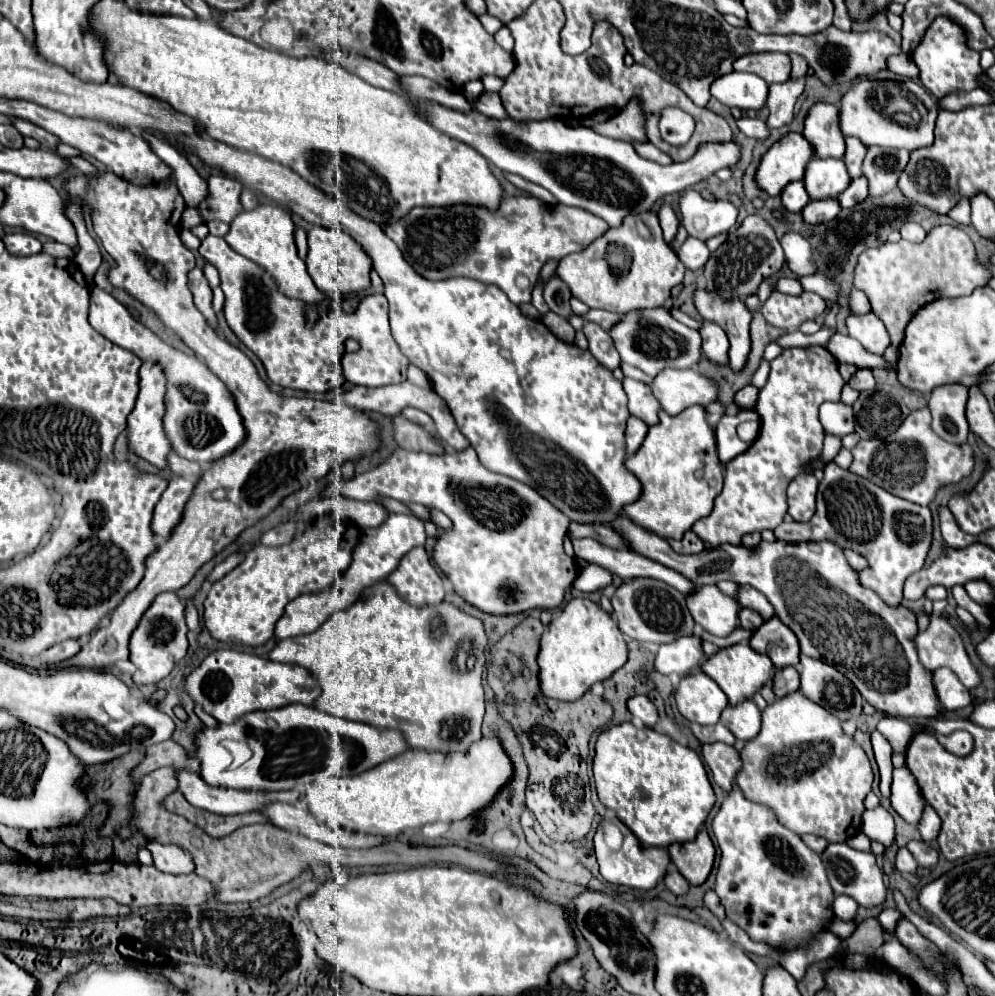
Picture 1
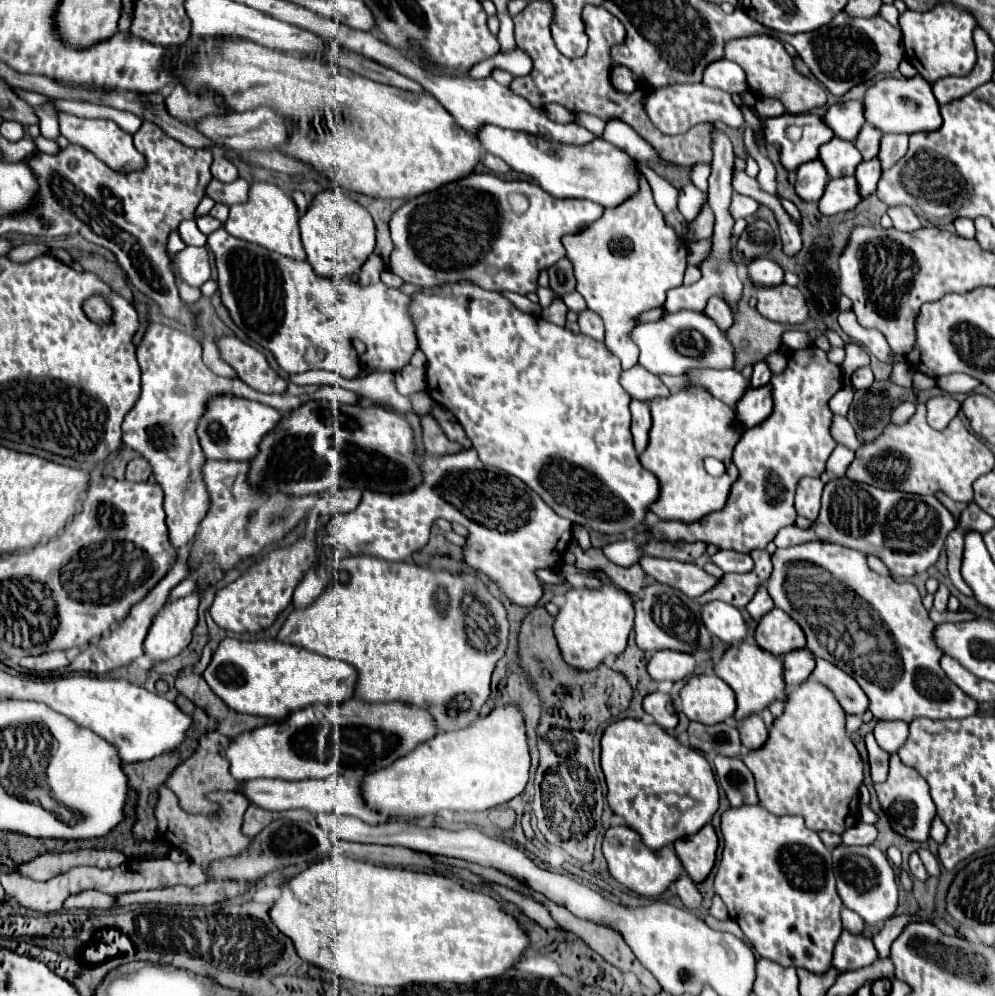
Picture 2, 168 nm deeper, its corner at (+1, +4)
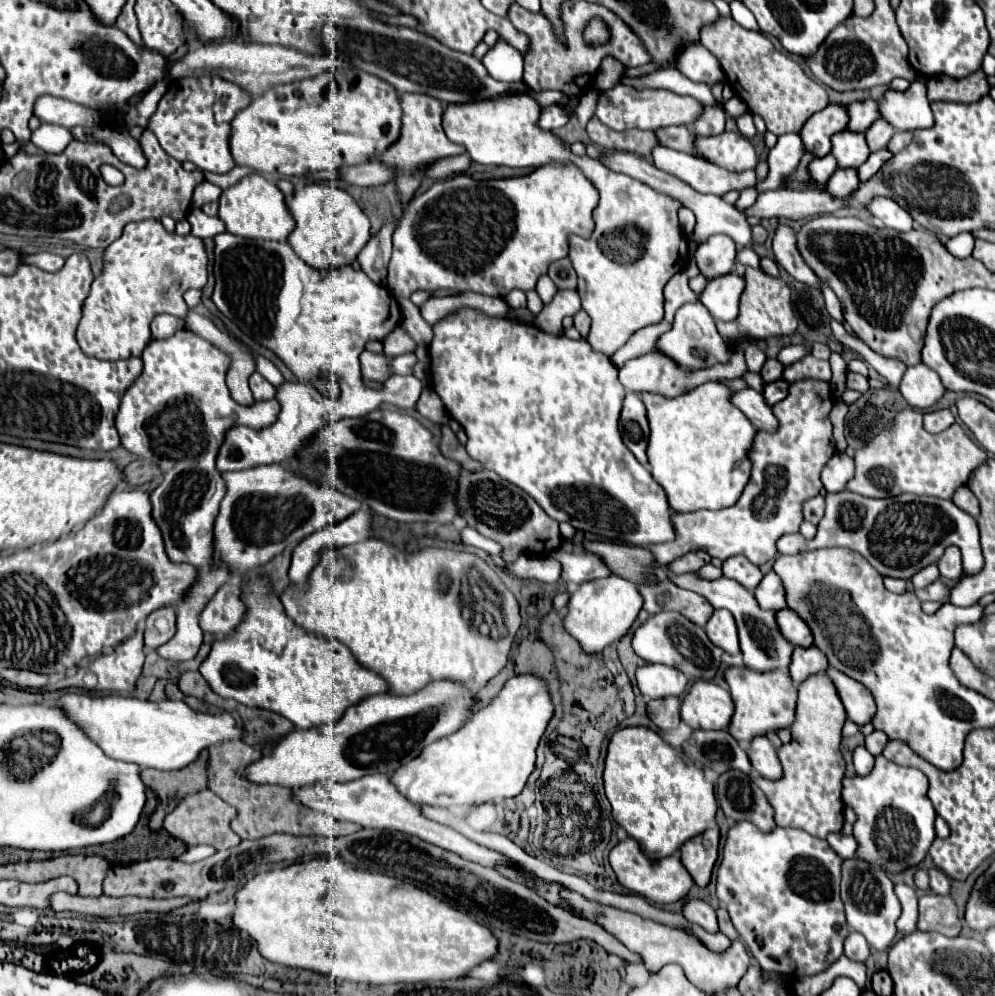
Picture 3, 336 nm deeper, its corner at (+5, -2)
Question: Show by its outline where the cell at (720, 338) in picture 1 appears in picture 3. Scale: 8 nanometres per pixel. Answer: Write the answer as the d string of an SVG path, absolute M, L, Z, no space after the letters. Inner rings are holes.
M735 271L707 281L699 301L709 309L715 319L733 321L739 315L739 297L745 289L745 279Z

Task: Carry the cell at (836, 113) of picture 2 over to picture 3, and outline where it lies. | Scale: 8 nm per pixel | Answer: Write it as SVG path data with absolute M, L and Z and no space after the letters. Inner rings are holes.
M873 99L857 101L847 105L849 111L849 129L867 131L875 119L879 119L879 103Z

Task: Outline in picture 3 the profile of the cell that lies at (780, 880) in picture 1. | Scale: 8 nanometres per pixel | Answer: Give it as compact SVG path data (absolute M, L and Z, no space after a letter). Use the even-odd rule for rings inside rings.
M739 821L735 823L729 833L727 833L727 841L723 847L723 861L719 865L717 871L717 897L719 901L727 907L731 921L735 925L735 929L739 931L741 939L745 941L747 949L751 951L751 955L759 961L763 971L779 971L779 973L791 973L793 977L803 977L803 975L817 975L821 971L825 971L831 963L835 963L841 955L843 955L843 941L849 935L847 929L847 921L845 921L845 913L843 913L843 901L839 897L839 883L841 883L841 863L843 859L839 859L839 855L829 847L827 841L823 839L815 839L809 833L801 831L801 829L783 829L777 827L771 833L763 833L759 829L755 829L755 825L751 825L749 821Z

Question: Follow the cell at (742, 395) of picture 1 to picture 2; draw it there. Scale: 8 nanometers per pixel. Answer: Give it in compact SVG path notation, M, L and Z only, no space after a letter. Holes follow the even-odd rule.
M763 361L755 363L753 365L753 375L751 375L751 387L763 387L763 385L769 383L769 379L771 379L769 367Z

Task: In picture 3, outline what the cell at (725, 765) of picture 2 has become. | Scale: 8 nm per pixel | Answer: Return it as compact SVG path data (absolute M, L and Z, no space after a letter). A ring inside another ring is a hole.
M723 773L717 781L717 801L731 821L749 821L763 833L777 827L775 811L765 793L745 773Z

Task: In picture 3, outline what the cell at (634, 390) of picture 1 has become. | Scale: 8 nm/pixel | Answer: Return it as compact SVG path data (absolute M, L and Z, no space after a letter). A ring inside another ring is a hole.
M653 349L651 353L643 355L643 357L635 357L631 361L625 363L623 369L619 369L619 381L623 383L625 389L631 389L635 393L643 393L643 391L651 391L651 393L661 393L665 397L677 397L677 395L685 395L691 389L695 389L697 385L707 381L721 381L722 379L741 378L747 372L744 353L742 351L734 351L730 361L723 364L698 371L691 369L683 369L679 367L671 357L659 353L657 349Z

